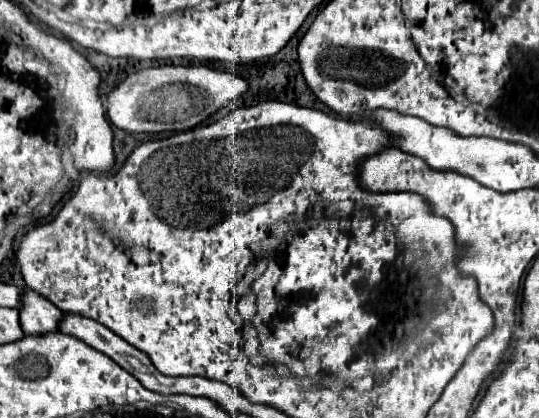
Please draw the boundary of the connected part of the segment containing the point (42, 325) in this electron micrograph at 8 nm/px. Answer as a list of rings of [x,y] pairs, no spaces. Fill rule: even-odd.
[[[24,288],[20,296],[20,326],[26,334],[46,334],[58,330],[62,312],[32,288]]]

